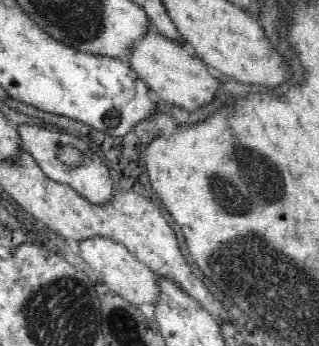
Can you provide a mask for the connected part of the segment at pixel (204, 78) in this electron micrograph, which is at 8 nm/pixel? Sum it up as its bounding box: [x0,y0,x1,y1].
[127,29,223,112]

